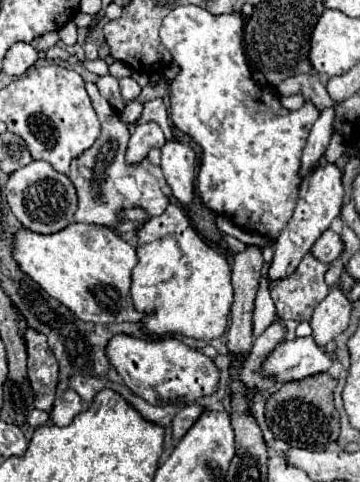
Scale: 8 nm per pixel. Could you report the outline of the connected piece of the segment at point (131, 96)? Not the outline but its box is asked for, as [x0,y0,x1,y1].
[120,78,142,100]

